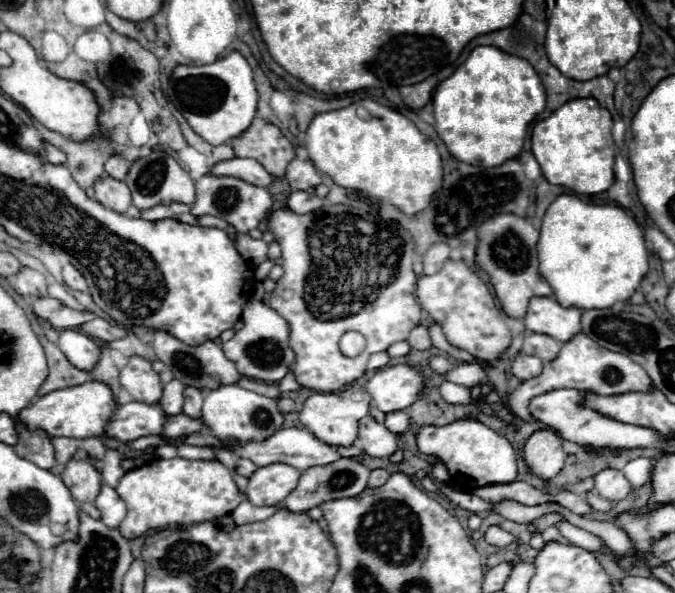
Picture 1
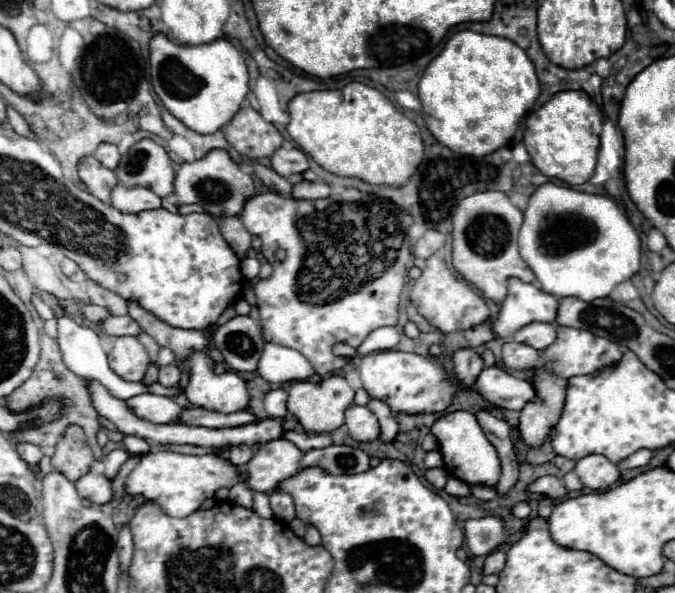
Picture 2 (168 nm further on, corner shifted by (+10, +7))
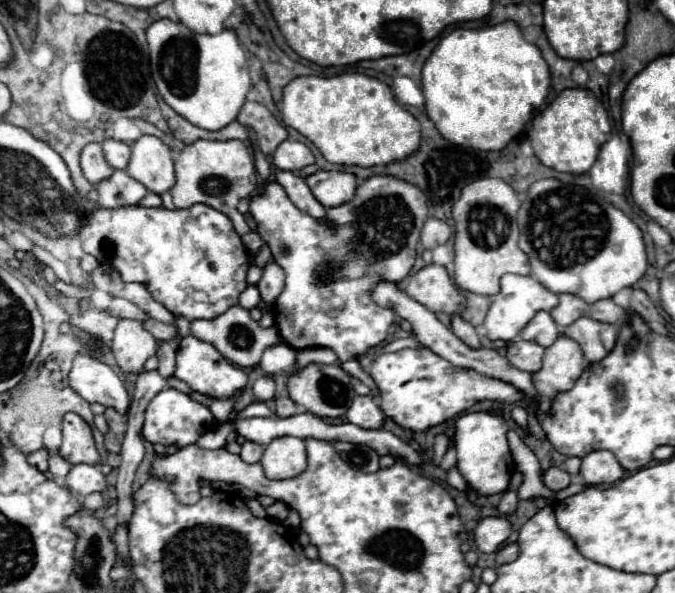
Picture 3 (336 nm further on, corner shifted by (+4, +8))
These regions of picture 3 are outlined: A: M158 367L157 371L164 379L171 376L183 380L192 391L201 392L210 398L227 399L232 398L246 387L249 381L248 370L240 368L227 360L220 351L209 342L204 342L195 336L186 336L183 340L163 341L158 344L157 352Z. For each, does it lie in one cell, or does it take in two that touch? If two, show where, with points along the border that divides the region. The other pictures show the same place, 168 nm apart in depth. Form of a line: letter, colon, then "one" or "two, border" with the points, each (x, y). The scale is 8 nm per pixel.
A: two, border (179, 341), (175, 351), (174, 375)

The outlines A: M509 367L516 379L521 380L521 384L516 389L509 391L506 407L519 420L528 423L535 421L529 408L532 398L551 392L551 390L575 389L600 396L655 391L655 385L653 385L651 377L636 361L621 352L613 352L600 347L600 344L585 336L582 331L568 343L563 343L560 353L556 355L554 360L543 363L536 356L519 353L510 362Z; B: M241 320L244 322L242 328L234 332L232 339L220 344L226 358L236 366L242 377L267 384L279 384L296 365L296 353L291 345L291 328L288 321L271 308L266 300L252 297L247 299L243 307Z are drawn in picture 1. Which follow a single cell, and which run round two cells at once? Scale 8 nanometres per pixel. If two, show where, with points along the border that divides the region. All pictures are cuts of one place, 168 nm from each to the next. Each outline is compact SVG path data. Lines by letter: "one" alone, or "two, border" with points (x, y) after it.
A: two, border (543, 363), (538, 375), (521, 381)
B: one

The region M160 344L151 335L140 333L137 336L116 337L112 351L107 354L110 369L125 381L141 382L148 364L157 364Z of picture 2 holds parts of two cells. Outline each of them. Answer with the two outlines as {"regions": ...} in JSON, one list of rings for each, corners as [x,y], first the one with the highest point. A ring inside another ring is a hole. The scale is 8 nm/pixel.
{"regions":[[[[140,333],[140,335],[137,335],[137,337],[139,341],[142,342],[143,347],[146,349],[151,364],[157,364],[159,349],[161,349],[160,344],[156,342],[151,335],[147,335],[146,333]]],[[[137,336],[116,337],[112,351],[107,354],[110,369],[125,381],[141,382],[146,374],[148,364],[151,364],[148,353]]]]}

